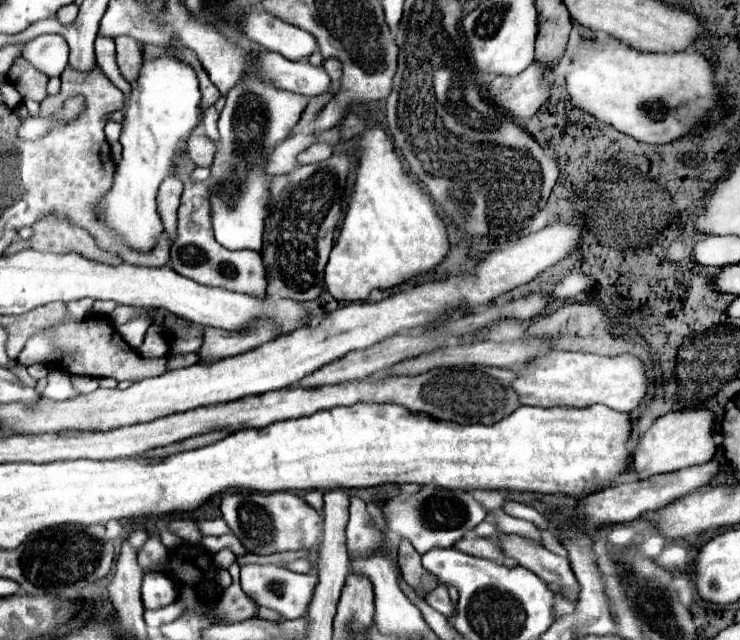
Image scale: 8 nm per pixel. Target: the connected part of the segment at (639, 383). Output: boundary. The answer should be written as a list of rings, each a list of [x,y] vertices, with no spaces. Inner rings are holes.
[[[548,351],[534,359],[530,365],[518,369],[518,377],[512,383],[522,405],[534,407],[590,407],[596,403],[608,405],[610,409],[630,413],[648,395],[646,365],[630,355],[622,353],[616,357],[600,357],[570,351]]]

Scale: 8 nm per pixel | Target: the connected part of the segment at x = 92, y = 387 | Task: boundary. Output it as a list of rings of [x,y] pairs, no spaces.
[[[74,375],[74,377],[72,377],[72,387],[74,387],[78,393],[90,393],[90,391],[96,391],[96,389],[98,389],[98,379]]]

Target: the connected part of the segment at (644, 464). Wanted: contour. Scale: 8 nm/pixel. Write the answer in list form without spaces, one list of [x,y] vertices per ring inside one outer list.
[[[684,409],[666,413],[640,437],[634,449],[634,467],[630,473],[638,479],[646,479],[650,475],[706,463],[716,455],[718,443],[720,437],[716,435],[716,413],[712,409]]]

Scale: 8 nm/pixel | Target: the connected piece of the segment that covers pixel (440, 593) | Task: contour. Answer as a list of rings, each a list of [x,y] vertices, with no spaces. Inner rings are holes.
[[[438,585],[430,595],[426,595],[426,603],[432,605],[436,611],[440,611],[444,617],[454,617],[456,615],[456,607],[446,591],[446,585]]]

